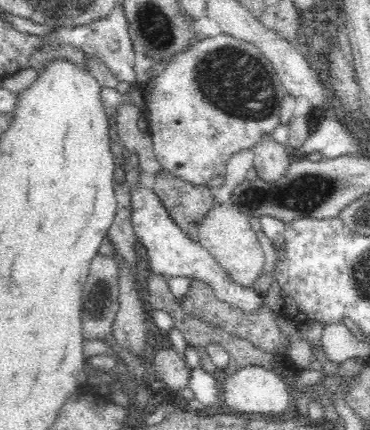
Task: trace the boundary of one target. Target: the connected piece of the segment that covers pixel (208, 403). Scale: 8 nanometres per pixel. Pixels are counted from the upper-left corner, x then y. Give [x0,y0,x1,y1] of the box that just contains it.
[189,366,221,410]

